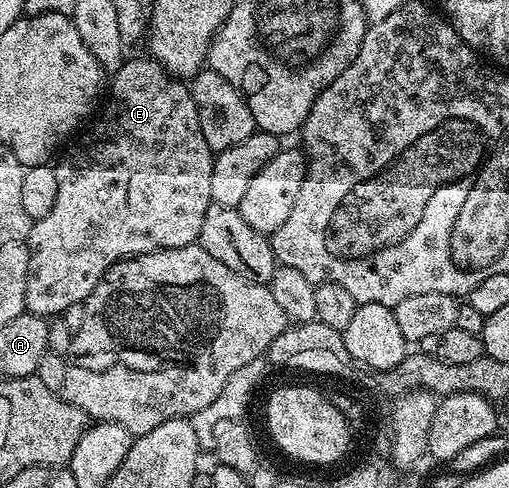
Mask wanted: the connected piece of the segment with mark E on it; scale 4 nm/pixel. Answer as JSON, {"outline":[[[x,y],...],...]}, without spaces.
{"outline":[[[126,58],[118,71],[112,72],[113,100],[109,103],[109,116],[102,123],[97,123],[77,143],[77,148],[62,161],[56,164],[55,170],[59,181],[59,197],[55,197],[55,205],[51,205],[51,213],[47,217],[36,220],[29,234],[29,276],[27,277],[27,297],[25,310],[28,314],[42,317],[60,316],[67,308],[76,303],[84,303],[86,297],[106,278],[110,267],[138,255],[146,255],[152,251],[162,251],[168,247],[185,247],[188,243],[197,243],[199,229],[203,229],[203,213],[207,213],[211,197],[211,169],[213,168],[213,152],[203,141],[203,133],[199,129],[199,117],[195,109],[193,92],[176,75],[164,71],[157,60]]]}

